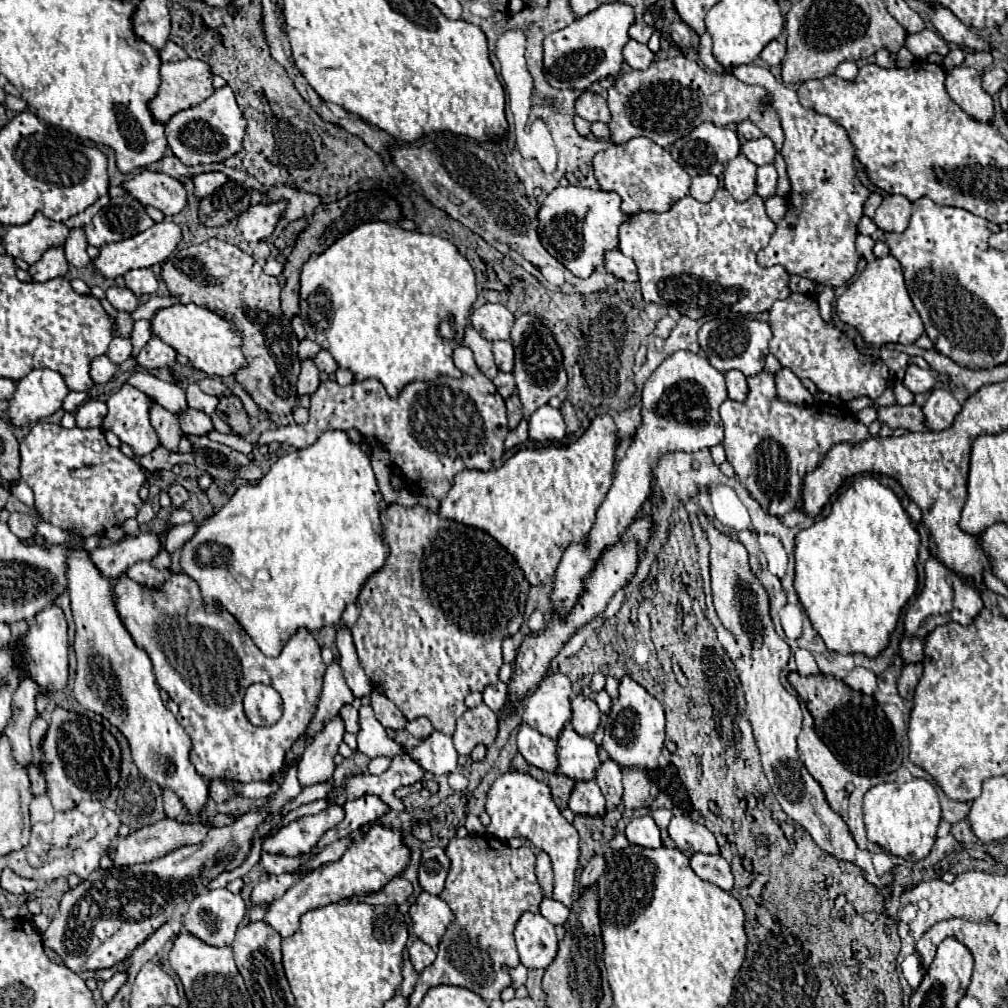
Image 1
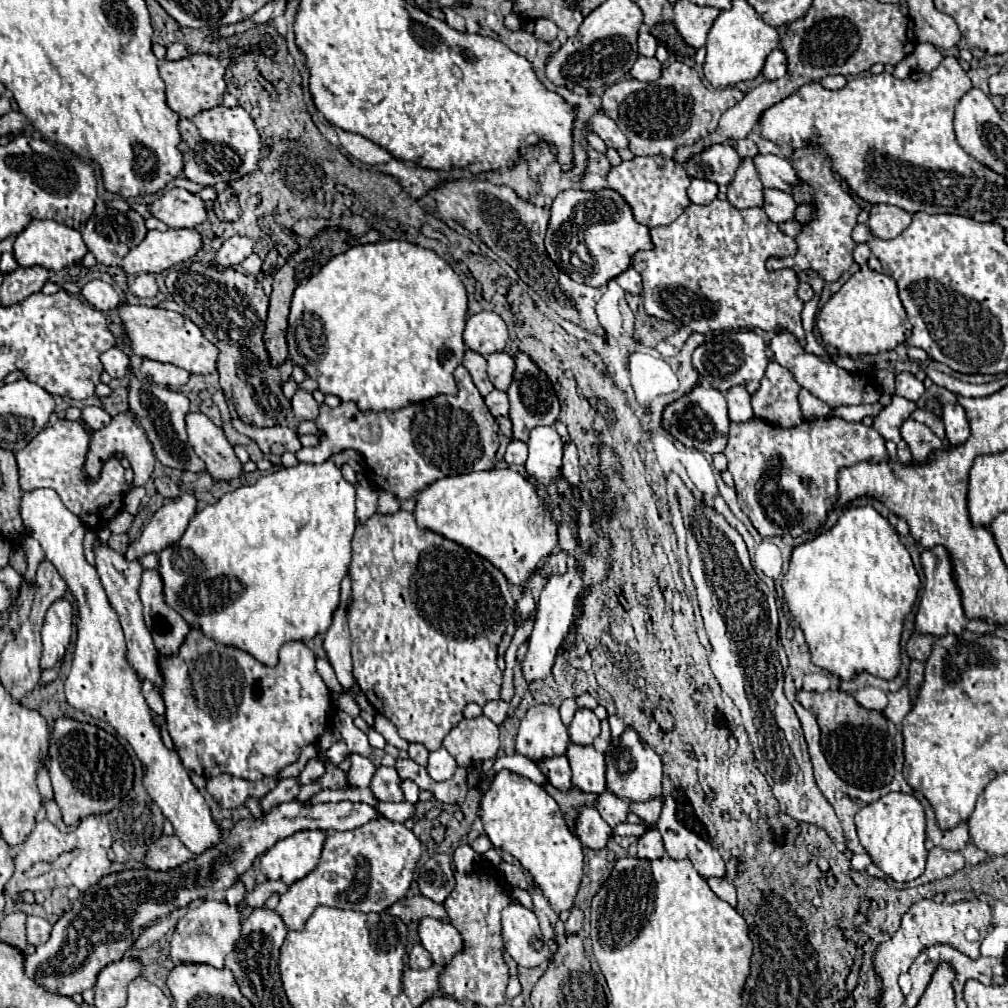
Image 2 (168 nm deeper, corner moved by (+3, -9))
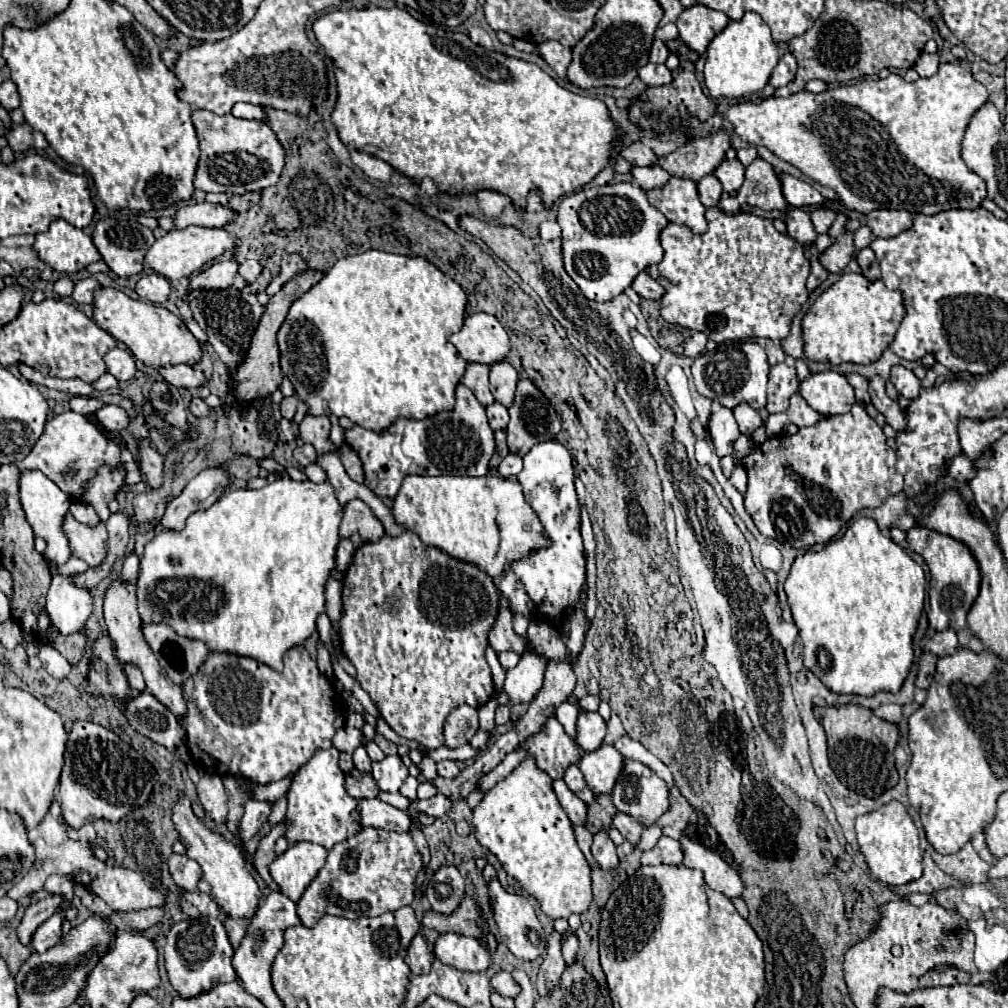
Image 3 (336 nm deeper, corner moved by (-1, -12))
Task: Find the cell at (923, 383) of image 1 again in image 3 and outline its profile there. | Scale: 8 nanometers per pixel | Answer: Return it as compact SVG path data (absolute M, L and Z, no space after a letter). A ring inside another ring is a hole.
M898 365L892 367L890 371L890 381L894 383L894 387L898 389L900 395L904 395L906 399L914 399L920 393L920 379L906 367Z

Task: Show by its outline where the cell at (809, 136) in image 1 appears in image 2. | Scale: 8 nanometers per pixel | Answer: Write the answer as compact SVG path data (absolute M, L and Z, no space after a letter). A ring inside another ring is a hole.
M804 146L792 152L790 156L790 164L794 166L794 170L798 172L798 178L804 184L810 184L814 188L814 216L810 222L806 222L800 230L800 234L794 238L796 240L796 254L794 256L770 256L766 260L766 268L768 270L784 270L784 268L792 268L796 270L796 274L804 276L808 270L818 272L818 276L824 282L836 282L840 280L840 276L852 266L852 250L854 250L854 240L852 240L852 228L856 226L856 218L860 212L858 202L842 188L840 178L836 176L834 168L832 168L832 160L830 156L826 156L826 152L818 146Z

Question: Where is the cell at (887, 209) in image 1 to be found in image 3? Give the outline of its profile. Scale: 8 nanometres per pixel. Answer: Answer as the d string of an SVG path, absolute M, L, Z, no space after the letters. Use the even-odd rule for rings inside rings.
M880 209L880 211L870 211L866 215L866 225L872 229L876 237L894 237L906 229L912 227L912 213L908 211L890 211L890 209Z

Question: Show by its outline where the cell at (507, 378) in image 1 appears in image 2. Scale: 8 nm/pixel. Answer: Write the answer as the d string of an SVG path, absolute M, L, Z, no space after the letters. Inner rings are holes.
M492 390L488 396L486 396L486 406L490 408L492 416L508 416L508 394L502 392L502 390Z

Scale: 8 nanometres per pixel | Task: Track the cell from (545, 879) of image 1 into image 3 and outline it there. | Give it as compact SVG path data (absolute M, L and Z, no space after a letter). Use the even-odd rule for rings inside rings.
M554 931L550 935L548 951L540 965L540 973L538 973L538 981L536 981L536 991L540 997L548 995L560 983L560 975L562 975L564 967L566 967L566 963L562 959L562 951L560 951L560 933Z

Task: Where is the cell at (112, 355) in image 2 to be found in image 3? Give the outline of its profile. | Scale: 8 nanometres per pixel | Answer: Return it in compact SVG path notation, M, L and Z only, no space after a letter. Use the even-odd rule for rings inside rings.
M114 347L112 351L108 351L108 353L104 355L104 361L106 361L108 373L112 373L118 381L128 381L128 379L132 379L134 373L136 373L134 357L132 357L130 351L126 351L126 349Z

